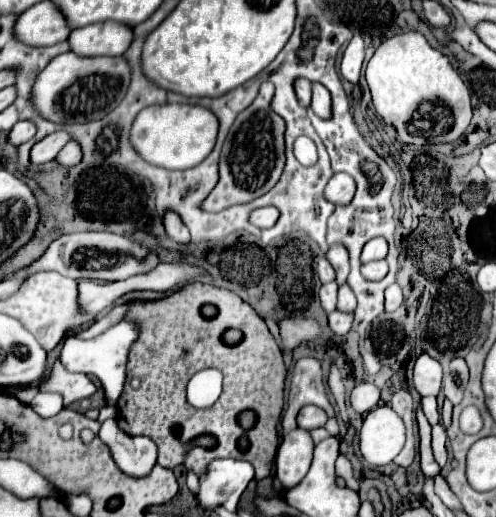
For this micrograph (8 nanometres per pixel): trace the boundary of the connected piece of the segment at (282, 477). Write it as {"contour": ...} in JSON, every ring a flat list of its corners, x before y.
{"contour":[[301,427,283,435,275,459,275,477,281,481,283,489,297,485,307,475,313,459,313,447,309,431]]}

